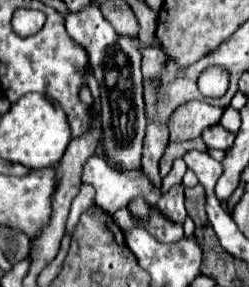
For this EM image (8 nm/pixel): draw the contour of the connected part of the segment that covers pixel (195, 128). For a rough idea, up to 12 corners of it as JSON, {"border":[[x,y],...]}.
{"border":[[199,100],[177,106],[169,140],[193,140],[219,124],[223,108]]}

